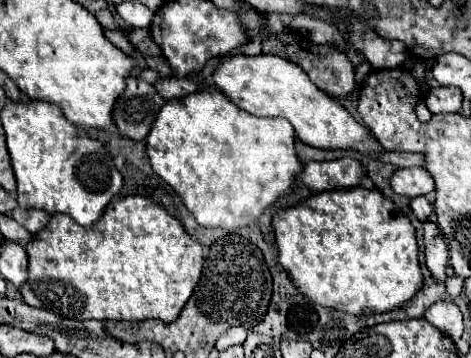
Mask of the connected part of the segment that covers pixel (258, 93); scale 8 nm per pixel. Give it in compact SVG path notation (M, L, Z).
M231 55L223 57L215 71L211 73L213 83L221 89L221 93L235 103L237 107L249 111L257 117L285 117L297 137L319 149L357 149L363 153L375 155L383 163L393 163L397 167L413 167L425 165L425 155L421 153L389 153L367 133L363 125L359 125L347 109L331 95L323 93L313 85L307 73L297 65L277 55Z

